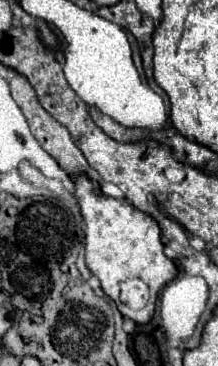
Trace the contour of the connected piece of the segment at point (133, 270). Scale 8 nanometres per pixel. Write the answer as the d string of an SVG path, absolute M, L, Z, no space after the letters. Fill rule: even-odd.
M79 176L79 182L75 182L75 196L85 220L85 258L89 270L99 278L101 288L107 296L111 296L121 314L135 324L149 324L155 312L155 302L165 284L169 284L177 276L177 266L173 260L169 260L163 252L163 240L161 240L161 228L157 222L137 210L129 202L119 202L115 198L95 194L93 182L87 176ZM127 278L141 278L149 286L149 302L141 310L133 310L119 302L119 282Z

